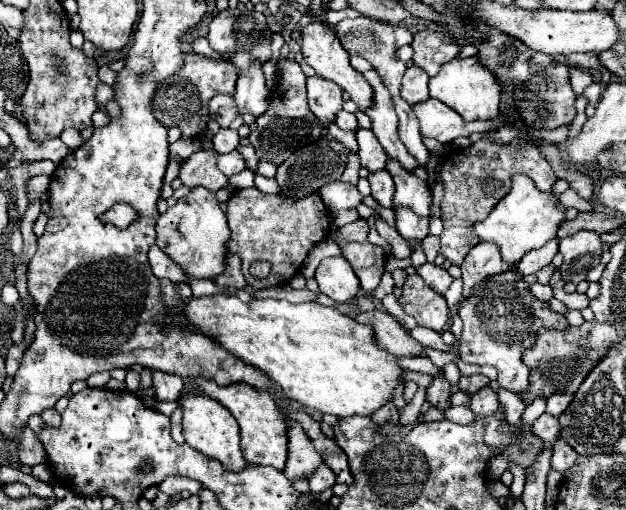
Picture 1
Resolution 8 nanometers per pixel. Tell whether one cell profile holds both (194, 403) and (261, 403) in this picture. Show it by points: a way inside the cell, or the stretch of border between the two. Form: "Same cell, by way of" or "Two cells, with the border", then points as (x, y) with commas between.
Two cells, with the border (192, 391), (217, 400), (232, 413), (232, 416), (234, 416), (239, 424), (242, 454), (249, 462), (249, 465)

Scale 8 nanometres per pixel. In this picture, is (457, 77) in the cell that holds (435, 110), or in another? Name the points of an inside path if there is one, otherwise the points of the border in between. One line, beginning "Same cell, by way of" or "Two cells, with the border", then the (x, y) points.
Two cells, with the border (431, 97), (450, 106), (466, 122), (495, 120), (501, 114)

